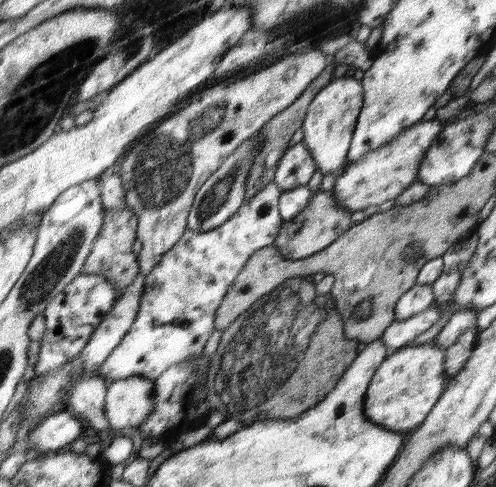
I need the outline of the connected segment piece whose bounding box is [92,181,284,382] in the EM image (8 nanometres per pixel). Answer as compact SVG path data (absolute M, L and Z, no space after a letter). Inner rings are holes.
M272 181L250 197L222 226L208 231L187 230L145 277L146 290L134 324L114 352L92 375L102 377L108 382L128 377L156 380L171 366L199 358L208 338L214 332L215 317L222 306L222 300L227 297L228 290L234 285L240 271L257 250L273 244L280 232L284 222L279 214L281 195L282 190Z

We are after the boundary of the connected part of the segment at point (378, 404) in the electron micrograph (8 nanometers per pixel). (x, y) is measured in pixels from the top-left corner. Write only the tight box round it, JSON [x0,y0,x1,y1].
[363,342,446,433]

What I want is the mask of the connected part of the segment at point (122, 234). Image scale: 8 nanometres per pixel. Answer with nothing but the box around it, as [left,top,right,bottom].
[80,204,139,294]

